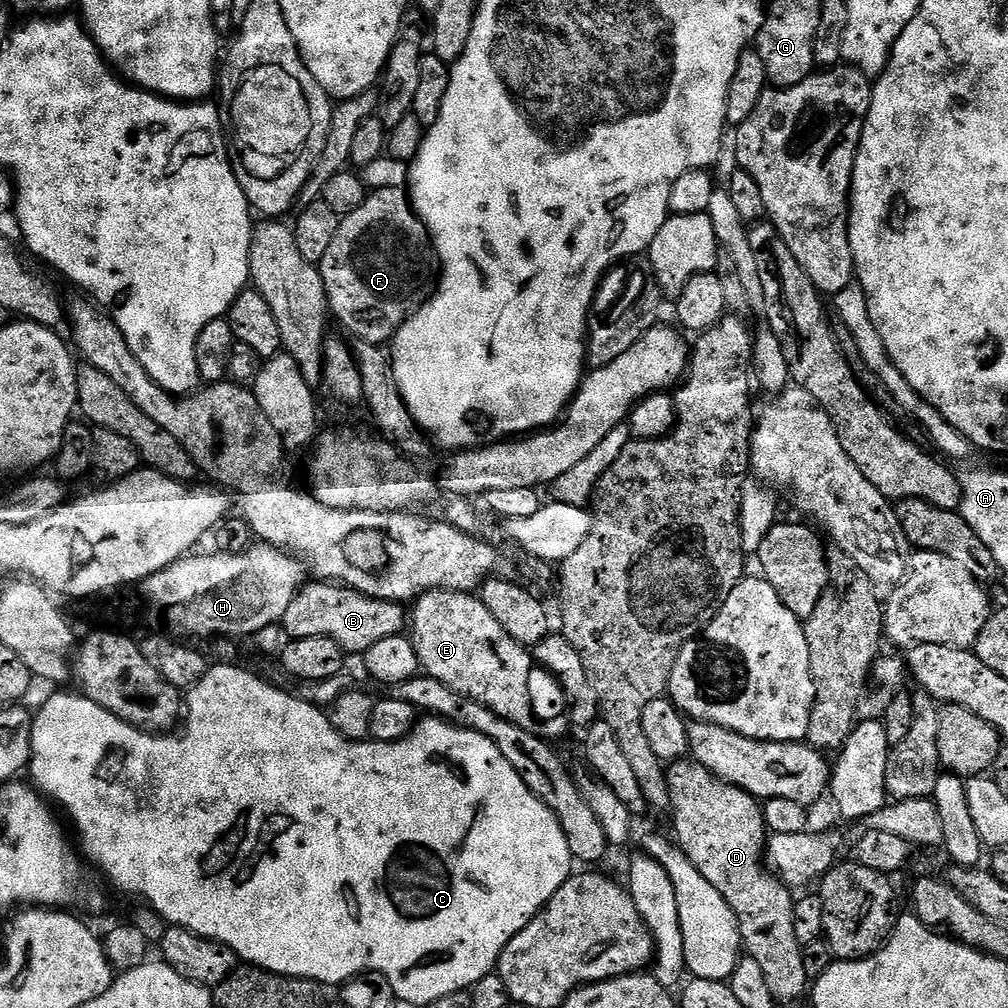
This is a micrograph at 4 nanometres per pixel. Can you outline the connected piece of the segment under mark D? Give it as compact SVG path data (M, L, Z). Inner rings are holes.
M672 762L666 768L670 786L670 817L676 827L675 843L694 862L698 874L726 898L730 910L738 918L738 930L743 951L763 970L770 994L781 1005L792 1004L809 995L810 976L804 965L805 949L794 934L794 896L787 884L766 867L766 845L770 833L764 826L764 810L761 801L748 792L735 788L710 774L701 764L695 762Z

